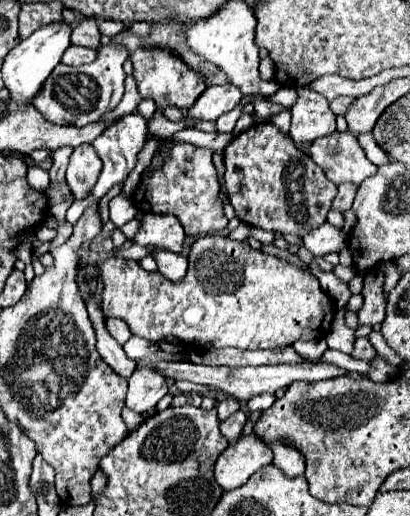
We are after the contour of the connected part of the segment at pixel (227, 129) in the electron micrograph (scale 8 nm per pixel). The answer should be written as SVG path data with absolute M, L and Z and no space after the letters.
M243 96L241 103L239 103L239 105L235 107L235 109L233 109L229 113L226 113L225 115L222 115L216 121L217 131L221 133L232 133L236 124L236 121L242 114L243 107L249 103L251 103L251 100L249 99L249 97Z

